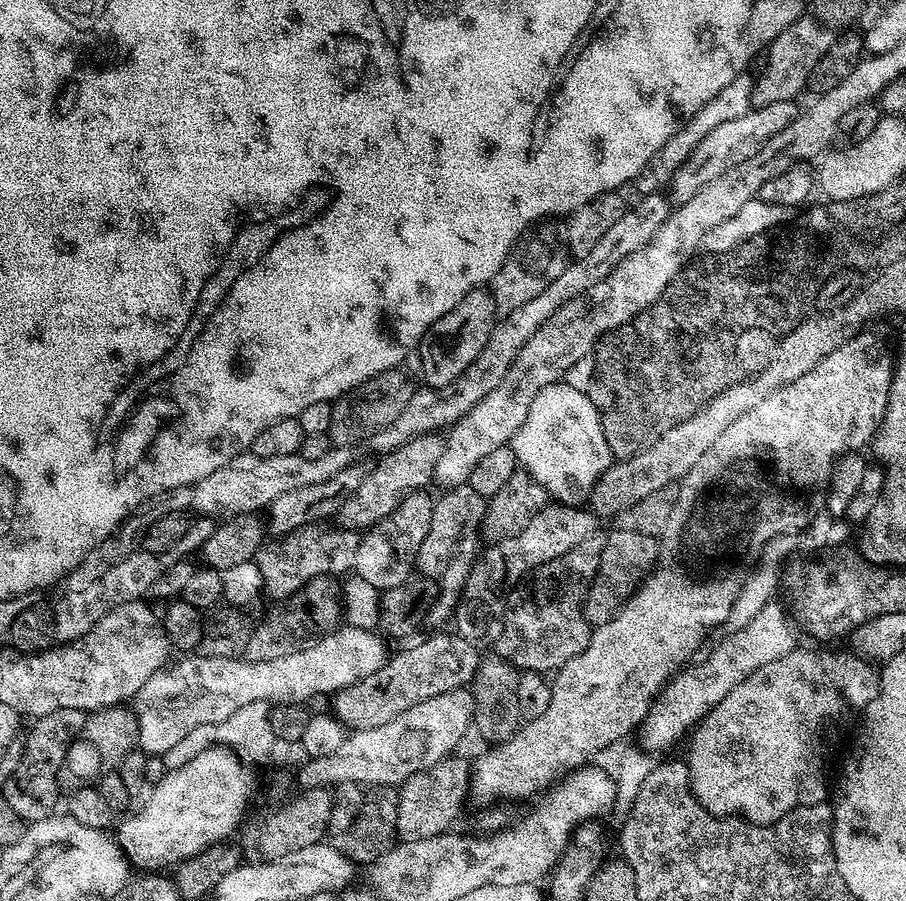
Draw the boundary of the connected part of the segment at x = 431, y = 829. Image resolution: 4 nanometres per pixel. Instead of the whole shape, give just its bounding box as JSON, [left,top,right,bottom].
[397,756,471,840]

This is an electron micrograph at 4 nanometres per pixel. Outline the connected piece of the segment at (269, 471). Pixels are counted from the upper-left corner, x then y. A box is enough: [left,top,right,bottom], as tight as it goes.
[191,446,354,518]

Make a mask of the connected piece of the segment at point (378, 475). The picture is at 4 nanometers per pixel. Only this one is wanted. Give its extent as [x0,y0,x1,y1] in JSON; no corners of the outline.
[334,431,444,530]

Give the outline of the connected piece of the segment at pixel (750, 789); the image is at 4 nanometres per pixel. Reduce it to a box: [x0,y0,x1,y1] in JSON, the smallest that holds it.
[686,650,880,826]

